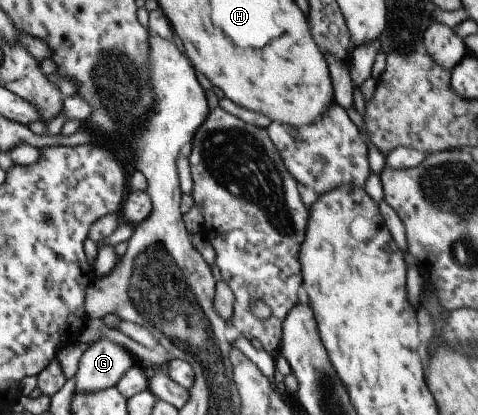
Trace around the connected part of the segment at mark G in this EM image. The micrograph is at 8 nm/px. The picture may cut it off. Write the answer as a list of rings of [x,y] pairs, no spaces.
[[[100,338],[87,345],[75,374],[75,392],[78,394],[100,392],[116,386],[122,375],[134,366],[131,352],[108,338]]]

